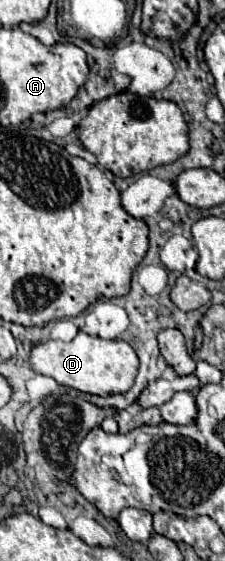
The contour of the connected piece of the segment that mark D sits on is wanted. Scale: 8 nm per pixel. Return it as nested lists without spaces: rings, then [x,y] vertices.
[[[82,331],[68,343],[50,339],[34,345],[30,353],[30,365],[36,373],[54,377],[60,385],[92,395],[126,393],[134,385],[134,377],[138,373],[138,357],[126,341],[90,337]]]

